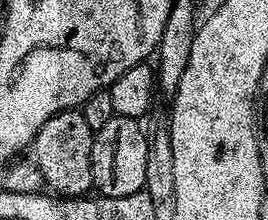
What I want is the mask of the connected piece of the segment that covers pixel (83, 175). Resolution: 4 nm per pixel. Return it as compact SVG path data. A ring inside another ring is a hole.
M79 108L67 109L42 123L30 146L31 160L38 167L45 186L64 199L83 197L93 188L92 139L94 130Z

